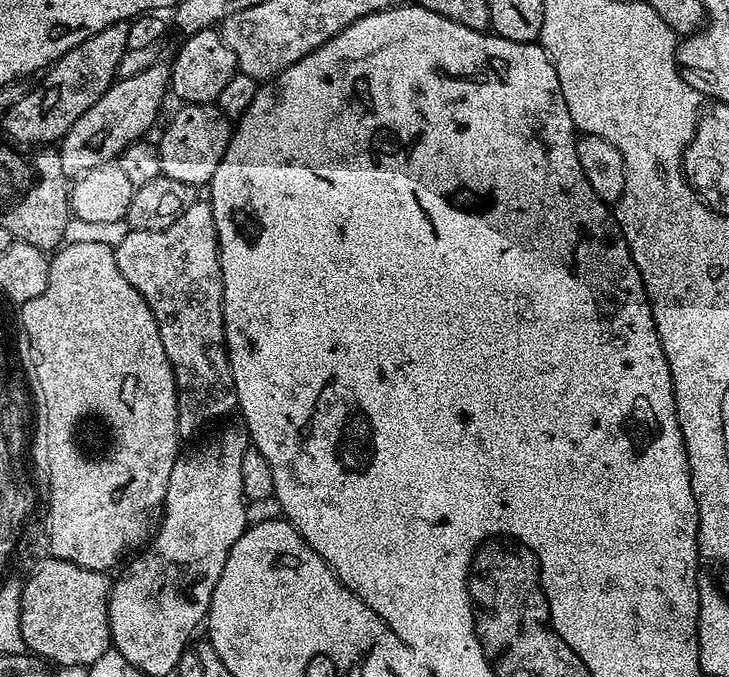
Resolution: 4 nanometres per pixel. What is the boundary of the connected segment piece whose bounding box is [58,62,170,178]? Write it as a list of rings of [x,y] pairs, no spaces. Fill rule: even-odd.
[[[158,62],[125,80],[113,82],[106,94],[102,94],[102,98],[98,98],[98,102],[94,102],[94,106],[90,106],[90,110],[86,110],[86,114],[82,114],[82,118],[78,118],[78,122],[74,122],[63,140],[59,141],[58,151],[64,173],[75,178],[103,164],[113,163],[126,146],[147,133],[144,131],[155,122],[156,111],[169,88],[170,68],[164,62]]]

